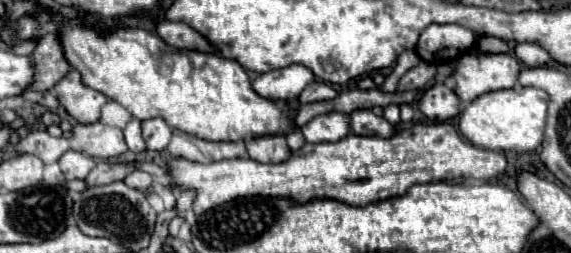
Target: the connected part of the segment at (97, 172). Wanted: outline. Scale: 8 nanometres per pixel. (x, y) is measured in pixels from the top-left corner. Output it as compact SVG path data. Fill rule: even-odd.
M109 160L109 162L99 162L85 178L85 186L93 188L93 186L103 186L103 184L111 184L117 180L123 180L129 172L133 172L133 168L129 164L121 164L119 160Z

